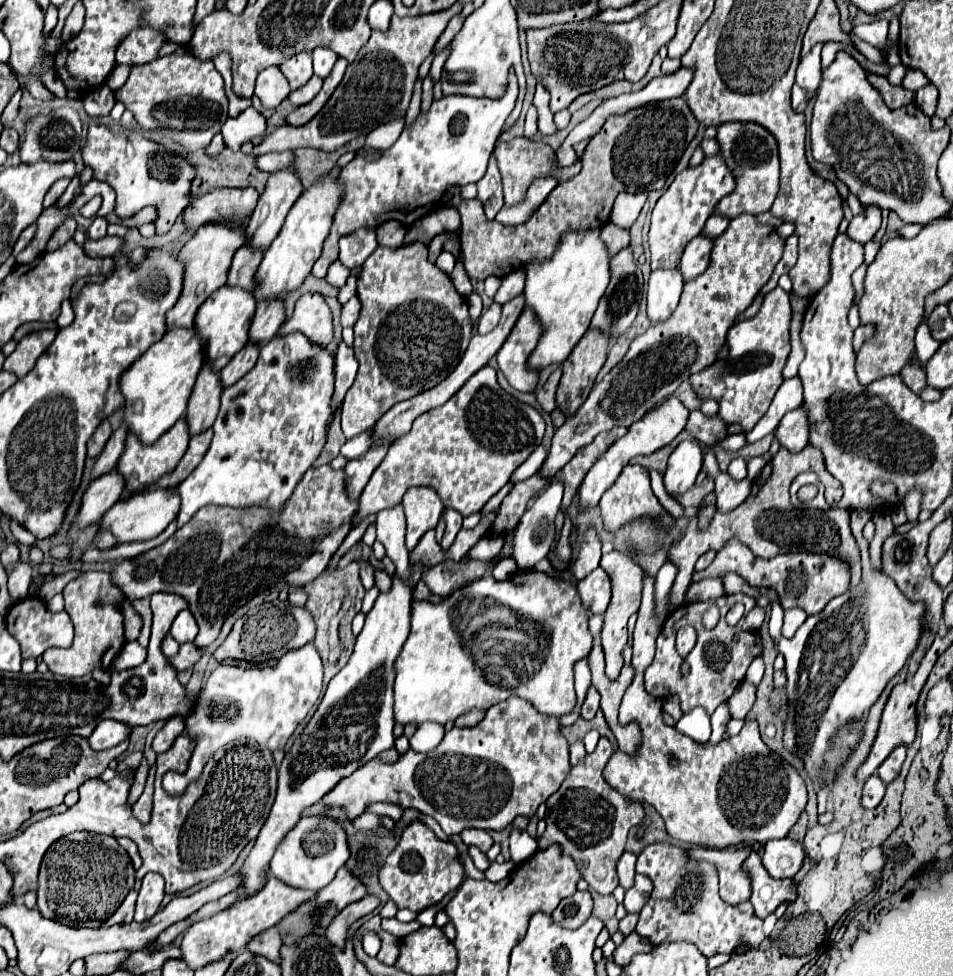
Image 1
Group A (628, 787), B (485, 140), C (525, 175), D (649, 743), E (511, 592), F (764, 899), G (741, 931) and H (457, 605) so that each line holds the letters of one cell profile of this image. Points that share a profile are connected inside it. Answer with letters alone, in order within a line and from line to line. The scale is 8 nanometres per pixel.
A D
B
C
E H
F
G

